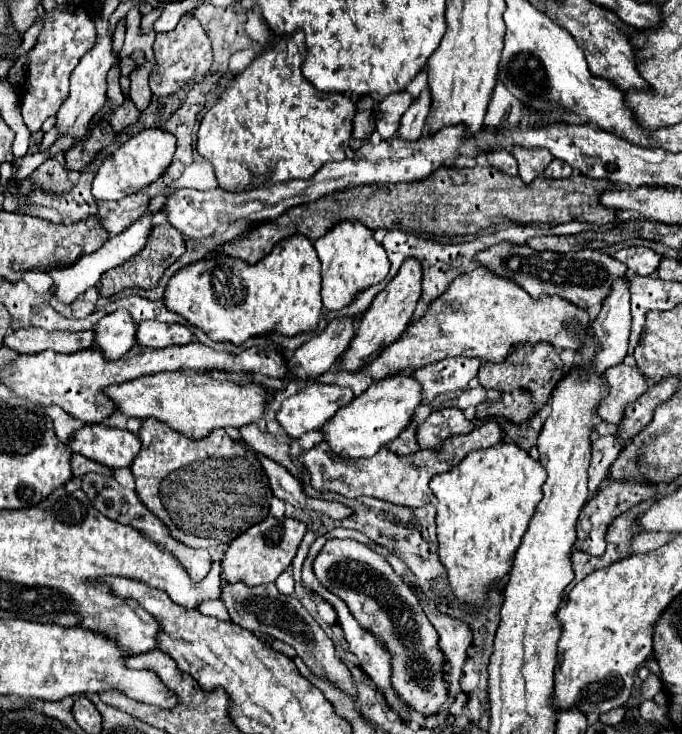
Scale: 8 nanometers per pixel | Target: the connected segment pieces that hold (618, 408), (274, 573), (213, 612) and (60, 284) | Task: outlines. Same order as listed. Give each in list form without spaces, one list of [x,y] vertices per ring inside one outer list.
[[[614,365],[604,371],[604,377],[610,385],[610,395],[600,405],[600,417],[608,423],[620,423],[624,419],[626,407],[634,405],[636,399],[646,393],[648,385],[644,375],[630,365]]]
[[[266,517],[258,525],[250,527],[246,533],[242,533],[238,539],[230,543],[222,557],[222,581],[226,583],[246,583],[250,587],[272,583],[278,579],[278,575],[292,563],[298,545],[302,537],[306,535],[306,523],[296,519],[274,519]]]
[[[204,601],[198,609],[200,609],[204,615],[216,617],[216,619],[220,619],[220,621],[232,621],[232,619],[230,619],[230,613],[226,611],[226,607],[224,607],[222,601]]]
[[[148,209],[148,211],[142,213],[130,227],[126,227],[122,233],[110,237],[98,251],[94,251],[94,253],[90,253],[90,255],[82,255],[76,263],[64,265],[64,267],[52,267],[52,269],[50,269],[50,277],[52,277],[52,281],[54,281],[52,297],[58,299],[60,303],[72,305],[72,303],[74,303],[80,295],[84,295],[90,287],[96,287],[96,285],[100,283],[100,277],[102,277],[106,271],[116,269],[116,267],[124,265],[130,257],[138,255],[138,253],[144,249],[144,245],[146,245],[146,241],[148,241],[148,235],[150,235],[150,231],[152,231],[152,227],[154,227],[154,225],[152,225],[152,215],[154,215],[154,211]]]

